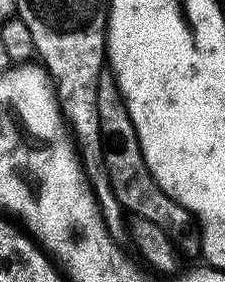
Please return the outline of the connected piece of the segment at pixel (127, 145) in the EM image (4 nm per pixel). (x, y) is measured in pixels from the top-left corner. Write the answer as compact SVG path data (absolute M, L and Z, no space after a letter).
M101 77L97 81L97 111L103 152L105 151L105 175L109 178L109 187L113 190L114 197L126 207L129 215L147 217L147 221L159 225L159 229L168 231L170 236L183 234L189 223L191 227L189 211L167 197L167 193L159 189L155 177L151 177L151 169L147 169L147 161L143 161L139 137L112 78Z

